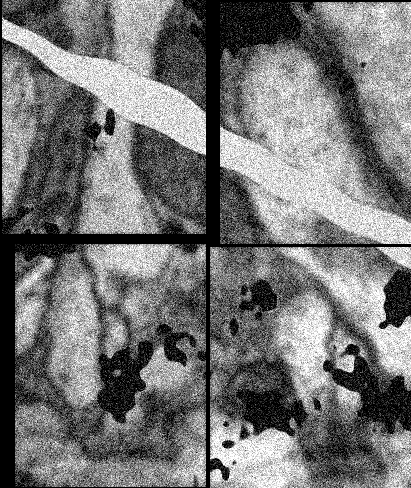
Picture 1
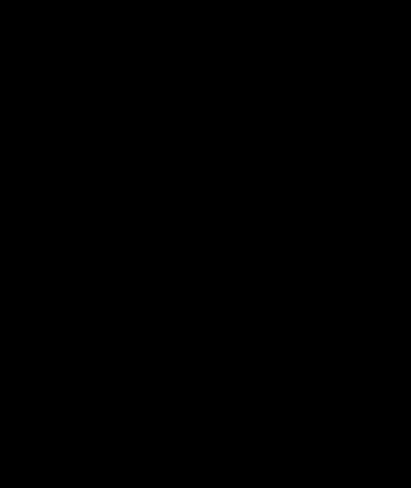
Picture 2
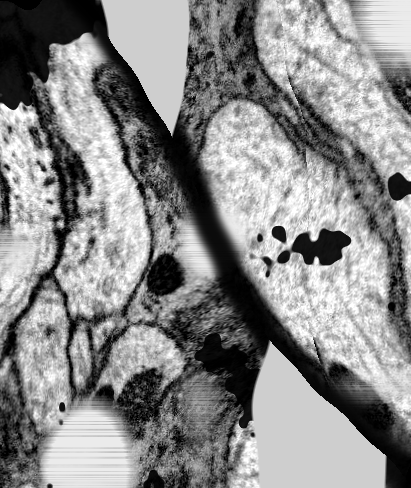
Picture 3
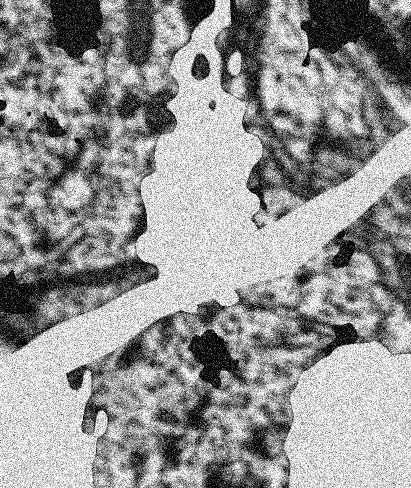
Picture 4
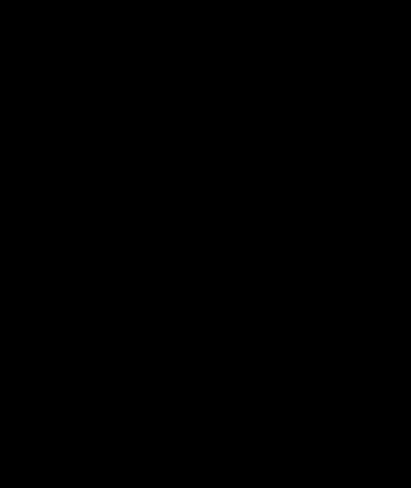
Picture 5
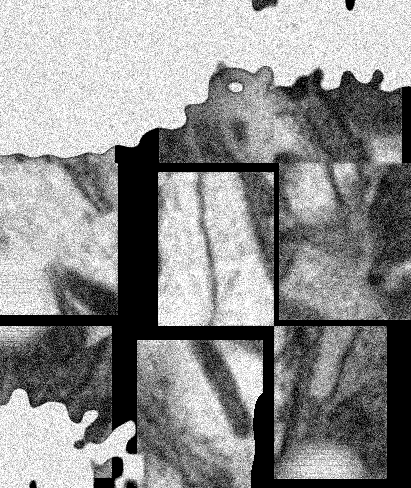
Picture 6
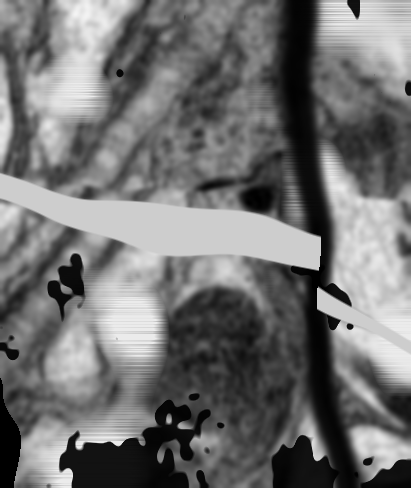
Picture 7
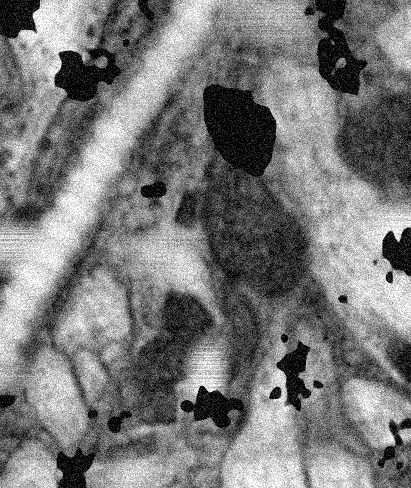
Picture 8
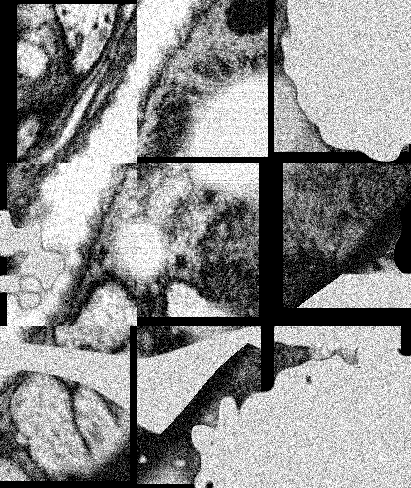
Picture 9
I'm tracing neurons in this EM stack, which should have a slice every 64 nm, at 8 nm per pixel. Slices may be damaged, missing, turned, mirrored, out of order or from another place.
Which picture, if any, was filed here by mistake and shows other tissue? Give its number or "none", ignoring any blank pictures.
4

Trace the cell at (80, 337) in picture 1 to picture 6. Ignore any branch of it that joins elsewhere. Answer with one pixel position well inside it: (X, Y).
(309, 192)

